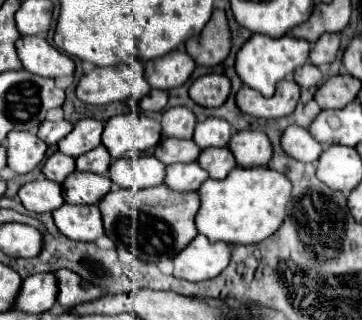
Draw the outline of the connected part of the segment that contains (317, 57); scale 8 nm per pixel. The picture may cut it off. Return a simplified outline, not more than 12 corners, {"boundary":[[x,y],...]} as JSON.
{"boundary":[[324,33],[310,51],[310,63],[332,63],[340,35]]}

